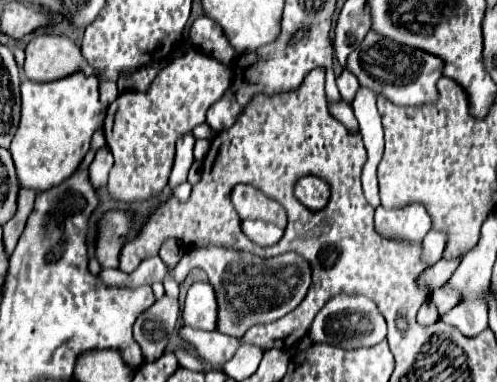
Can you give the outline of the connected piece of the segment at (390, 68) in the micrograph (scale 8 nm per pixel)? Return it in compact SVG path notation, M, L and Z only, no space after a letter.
M374 30L366 34L362 44L348 56L348 70L358 78L360 86L370 88L376 94L384 94L398 106L420 106L438 98L436 82L442 76L444 62L436 56L428 56L416 48L402 46L386 36L378 36Z

